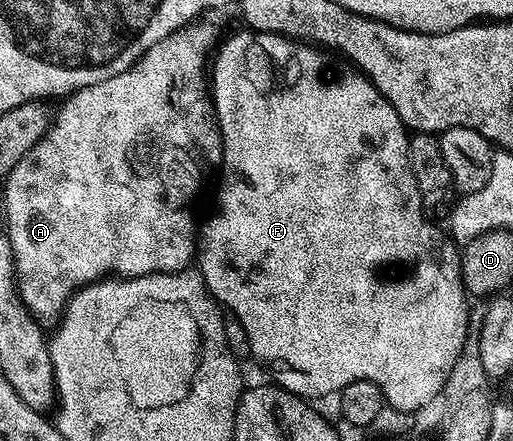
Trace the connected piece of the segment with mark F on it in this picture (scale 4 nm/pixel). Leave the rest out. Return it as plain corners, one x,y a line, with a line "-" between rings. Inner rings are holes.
243,31
244,32
234,33
228,41
225,39
223,43
215,49
214,59
210,64
210,95
212,98
212,105
216,107
216,120
220,124
220,134
224,137
224,158
222,161
222,171
219,173
219,176
221,175
220,209
217,210
216,216
210,217
205,224
203,221
202,227
198,232
198,243
196,245
196,255
194,257
195,263
197,265
200,263
200,265
198,265
198,271
200,276
204,279
204,285
208,288
208,291
212,293
217,304
227,309
231,315
236,316
238,322
242,322
242,330
246,330
246,338
250,342
251,355
253,357
257,356
266,367
273,368
274,371
280,372
274,377
275,383
279,385
279,387
294,393
296,396
313,398
312,396
328,396
331,392
332,395
339,394
348,383
366,379
372,383
376,383
378,387
381,388
381,392
384,395
384,399
388,406
402,412
413,414
419,413
419,408
426,407
435,396
437,399
437,397
443,393
447,376
450,374
451,368
457,362
459,354
462,353
462,346
467,336
470,300
464,291
464,279
460,273
461,249
454,243
451,235
445,234
443,231
440,233
439,230
424,217
426,205
420,196
420,187
414,178
412,167
408,164
409,133
406,131
402,121
398,118
394,106
390,106
390,102
386,102
386,98
368,81
368,77
355,67
349,66
344,62
337,62
327,51
321,50
319,47
309,46
303,42
290,40
286,36
275,36
272,32

